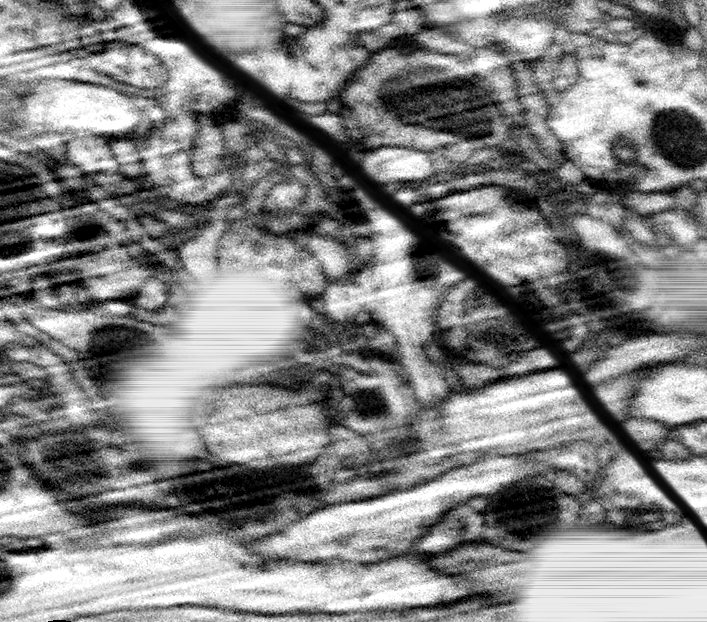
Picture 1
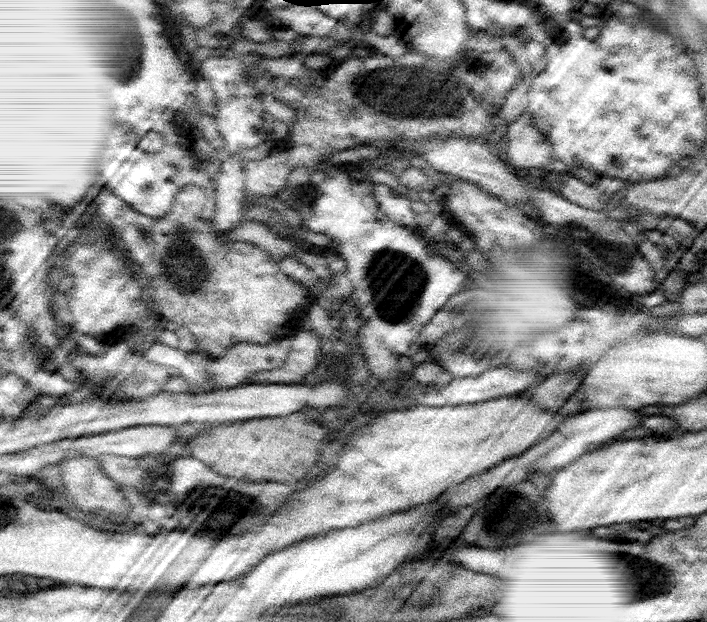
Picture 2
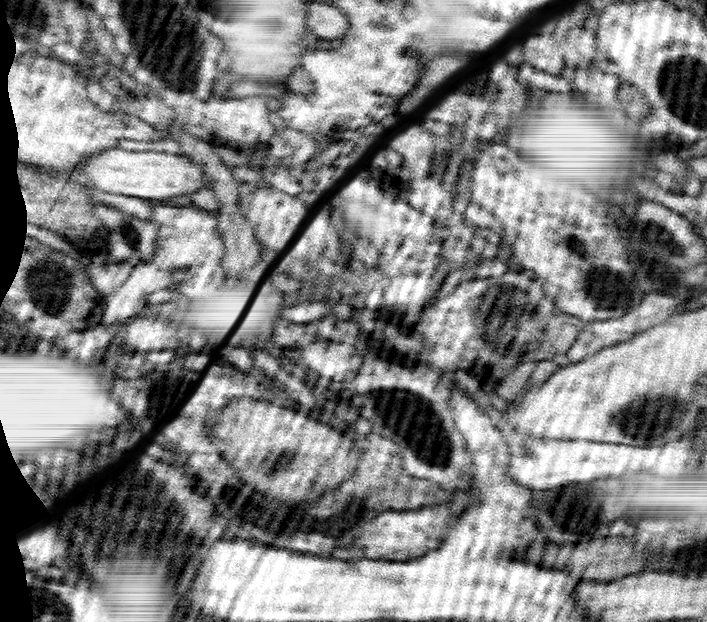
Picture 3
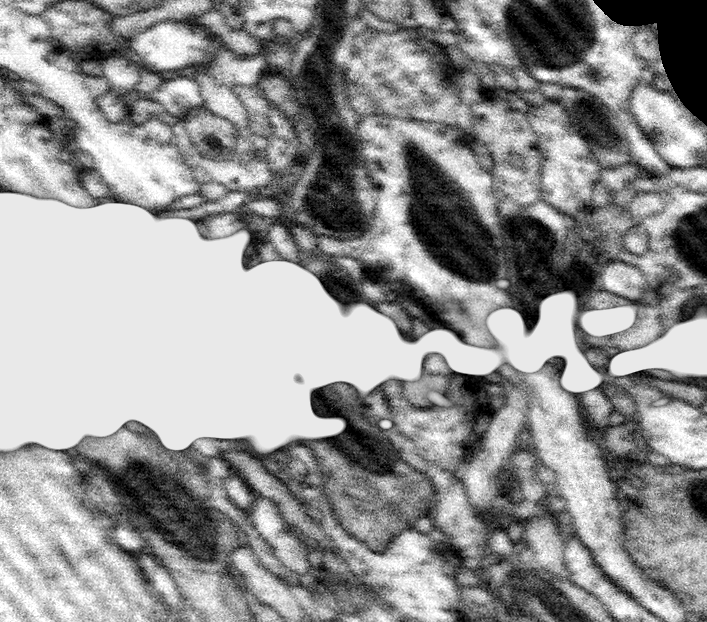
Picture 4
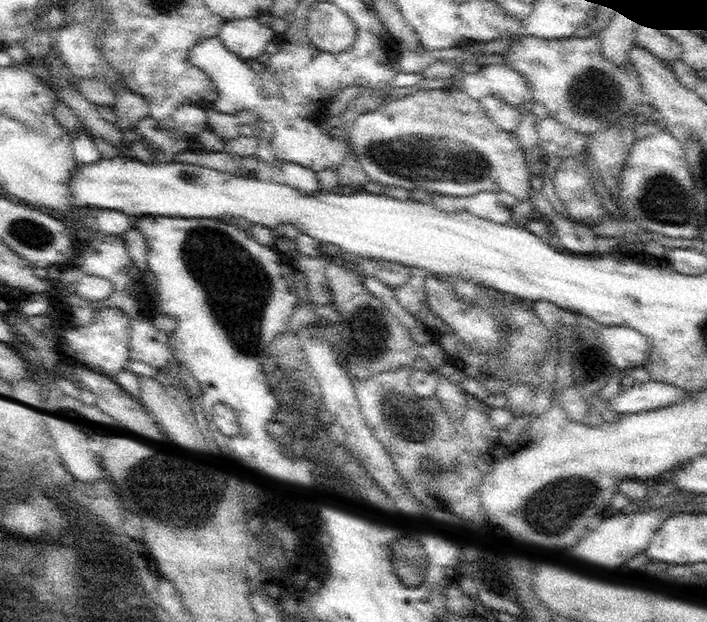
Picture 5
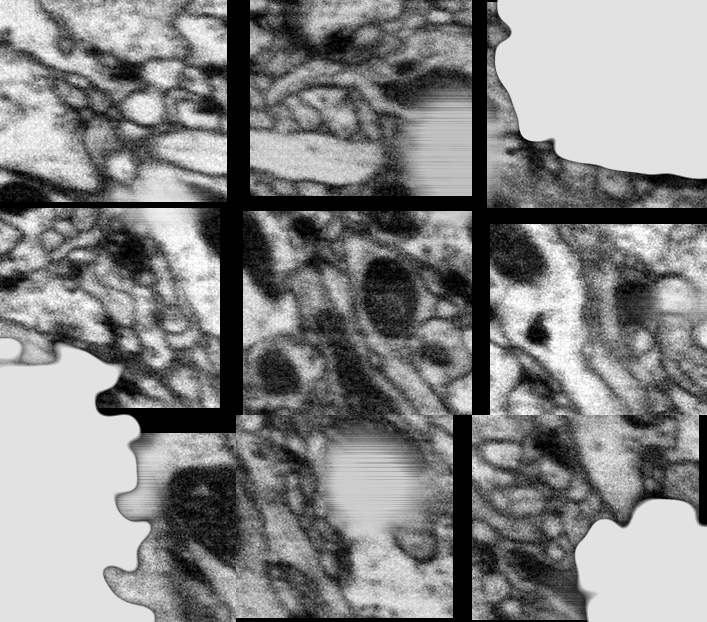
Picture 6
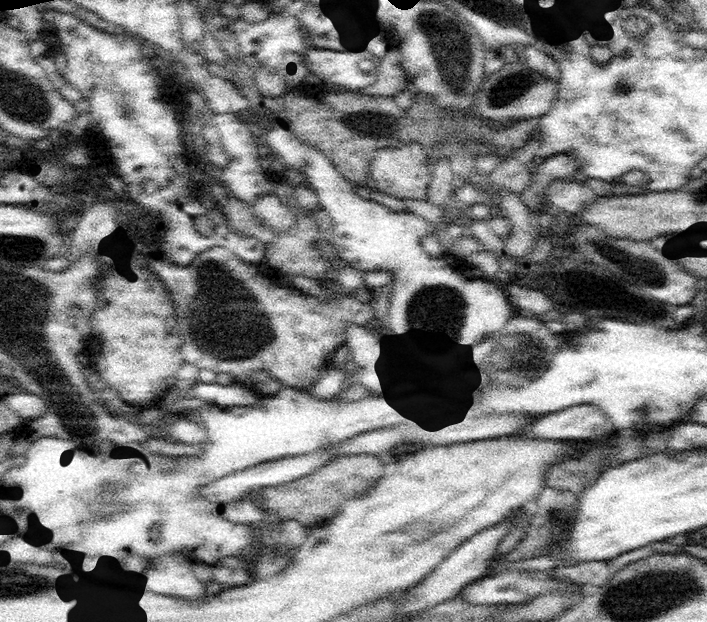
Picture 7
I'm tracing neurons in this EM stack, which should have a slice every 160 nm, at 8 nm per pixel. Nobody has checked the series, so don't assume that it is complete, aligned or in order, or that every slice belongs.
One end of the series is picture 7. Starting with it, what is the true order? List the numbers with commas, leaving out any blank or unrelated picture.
7, 2, 1, 3, 5, 6, 4

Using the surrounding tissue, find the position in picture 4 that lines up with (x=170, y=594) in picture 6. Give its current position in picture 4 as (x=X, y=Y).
(x=113, y=577)

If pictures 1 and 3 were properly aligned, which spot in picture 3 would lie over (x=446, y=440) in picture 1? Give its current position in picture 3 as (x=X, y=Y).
(x=480, y=438)

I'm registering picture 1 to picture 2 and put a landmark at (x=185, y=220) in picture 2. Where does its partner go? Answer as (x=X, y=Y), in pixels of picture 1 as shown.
(x=220, y=186)

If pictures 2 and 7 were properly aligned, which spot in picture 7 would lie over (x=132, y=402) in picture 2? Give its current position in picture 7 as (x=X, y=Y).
(x=177, y=460)

